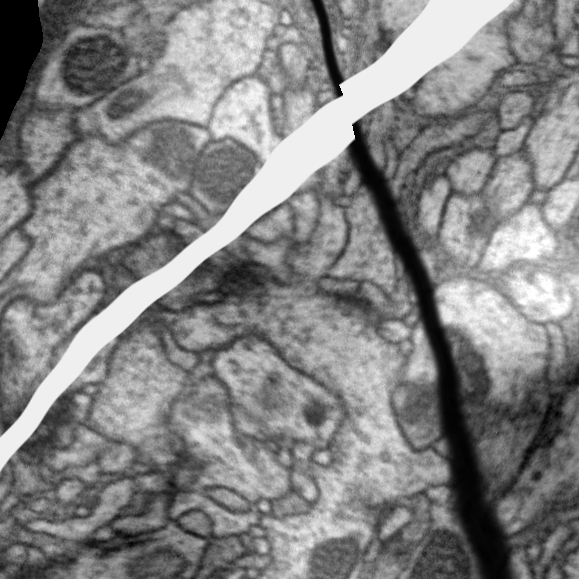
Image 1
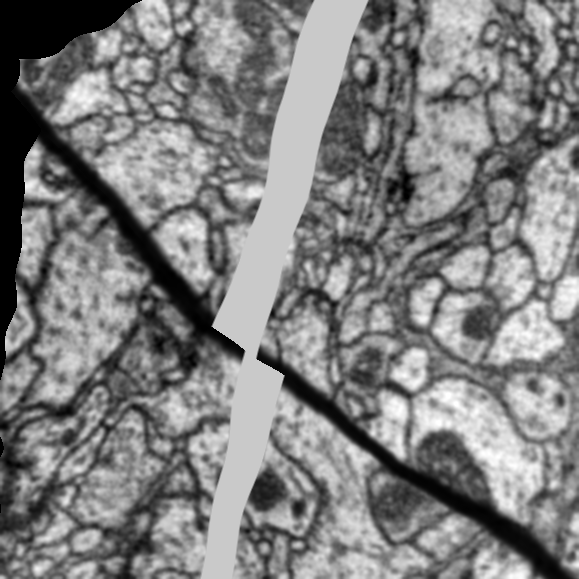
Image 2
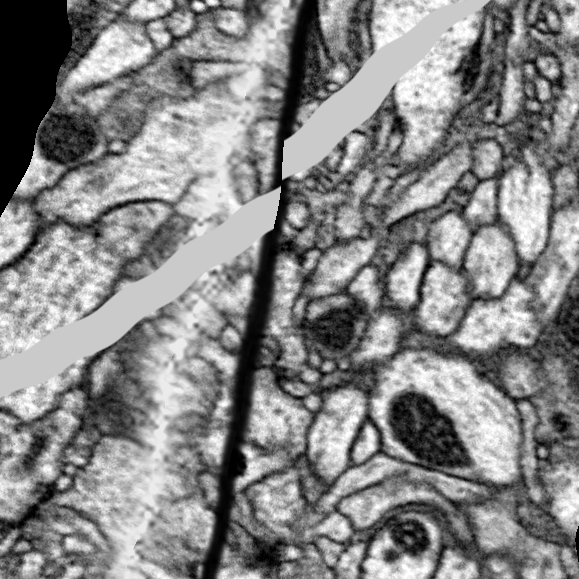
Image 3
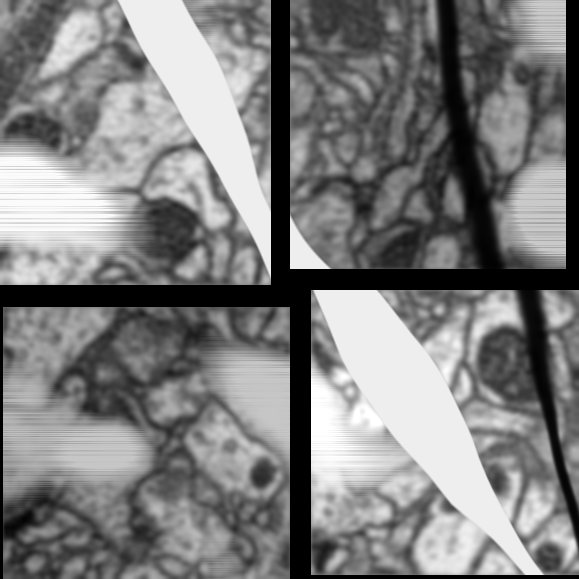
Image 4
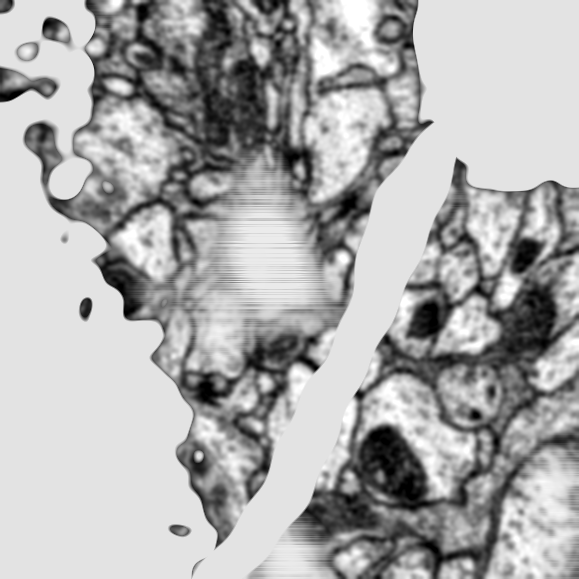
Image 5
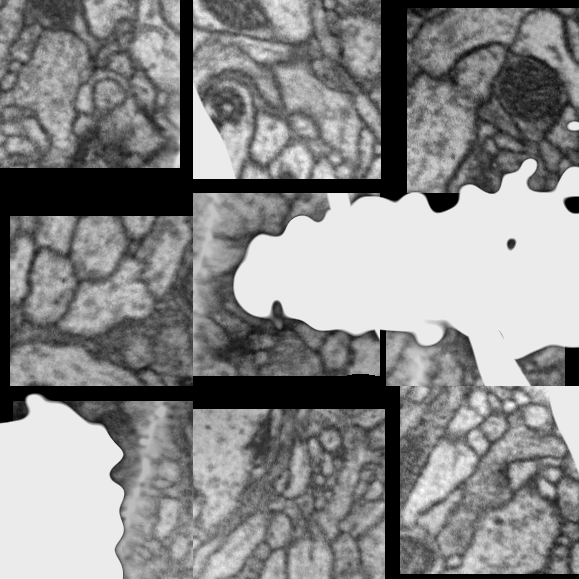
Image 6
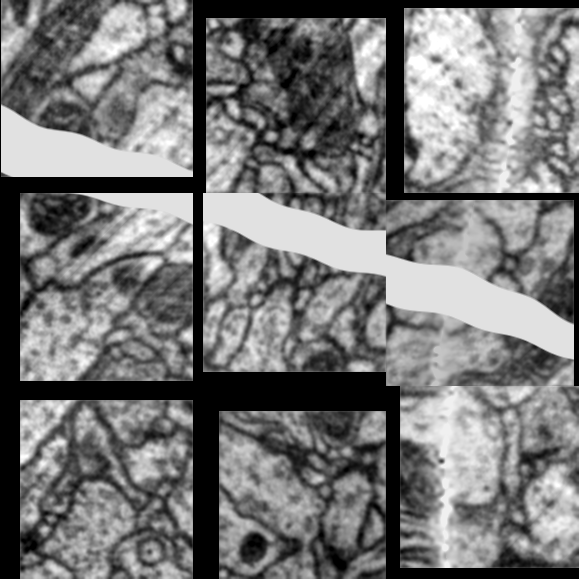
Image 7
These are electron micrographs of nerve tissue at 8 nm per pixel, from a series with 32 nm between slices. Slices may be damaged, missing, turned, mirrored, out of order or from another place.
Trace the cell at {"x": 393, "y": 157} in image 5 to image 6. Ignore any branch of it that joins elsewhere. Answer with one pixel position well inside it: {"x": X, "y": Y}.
{"x": 281, "y": 529}

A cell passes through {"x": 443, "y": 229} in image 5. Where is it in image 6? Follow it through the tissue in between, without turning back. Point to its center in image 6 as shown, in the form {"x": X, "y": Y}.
{"x": 273, "y": 578}

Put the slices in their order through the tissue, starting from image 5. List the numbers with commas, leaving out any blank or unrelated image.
5, 2, 1, 4, 7, 3, 6

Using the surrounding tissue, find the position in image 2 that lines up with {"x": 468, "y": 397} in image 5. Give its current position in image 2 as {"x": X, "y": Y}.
{"x": 535, "y": 405}

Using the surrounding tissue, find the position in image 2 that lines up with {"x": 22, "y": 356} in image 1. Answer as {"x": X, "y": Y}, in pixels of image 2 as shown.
{"x": 31, "y": 468}

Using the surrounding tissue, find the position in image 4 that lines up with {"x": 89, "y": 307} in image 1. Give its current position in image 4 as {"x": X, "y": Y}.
{"x": 77, "y": 408}

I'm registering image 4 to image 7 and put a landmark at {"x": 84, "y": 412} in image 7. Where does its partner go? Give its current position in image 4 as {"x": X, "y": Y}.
{"x": 101, "y": 353}

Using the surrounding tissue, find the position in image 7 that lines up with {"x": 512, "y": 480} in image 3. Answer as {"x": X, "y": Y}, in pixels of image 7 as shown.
{"x": 497, "y": 502}

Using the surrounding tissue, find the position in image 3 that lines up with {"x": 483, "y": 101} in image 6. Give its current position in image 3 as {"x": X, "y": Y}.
{"x": 129, "y": 257}

